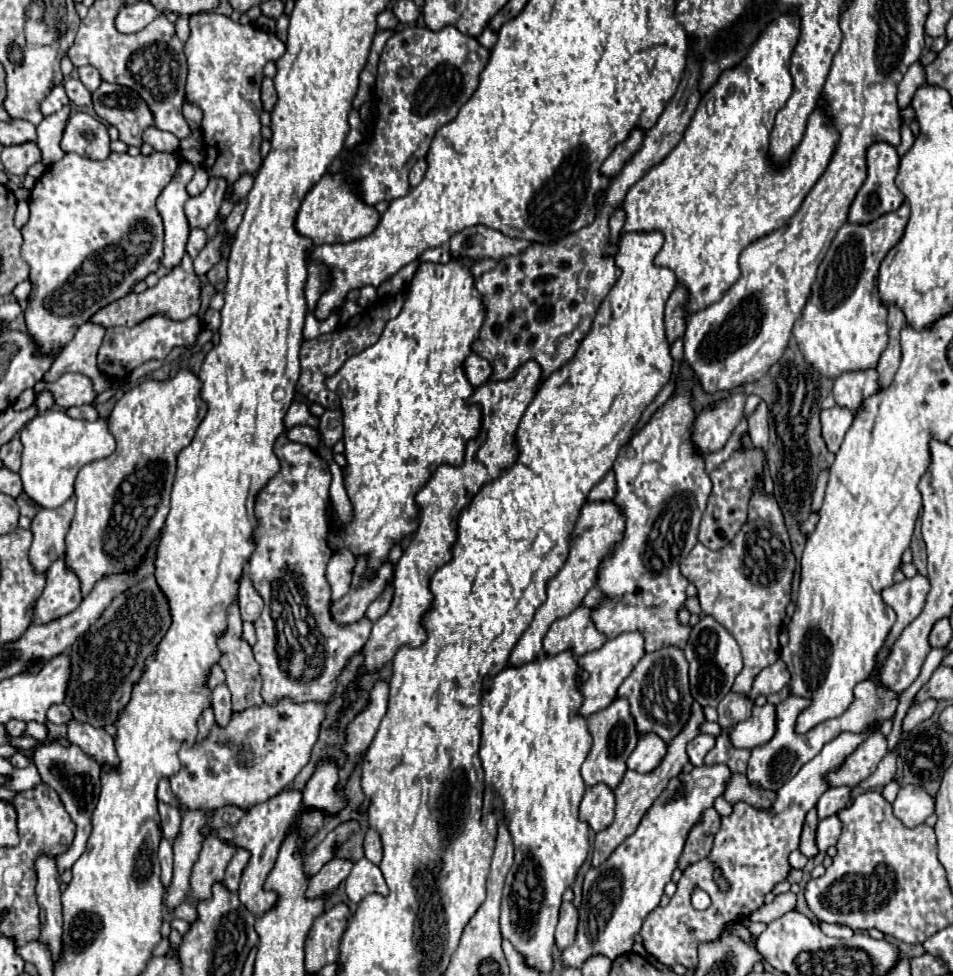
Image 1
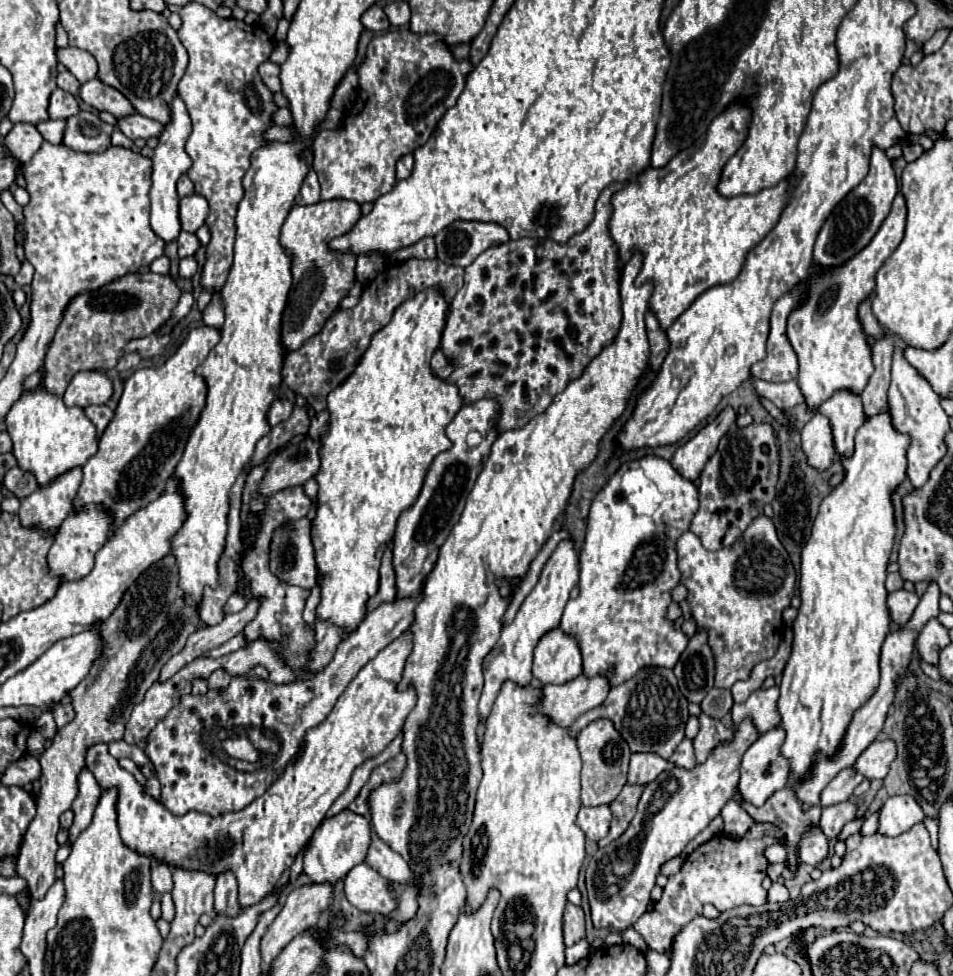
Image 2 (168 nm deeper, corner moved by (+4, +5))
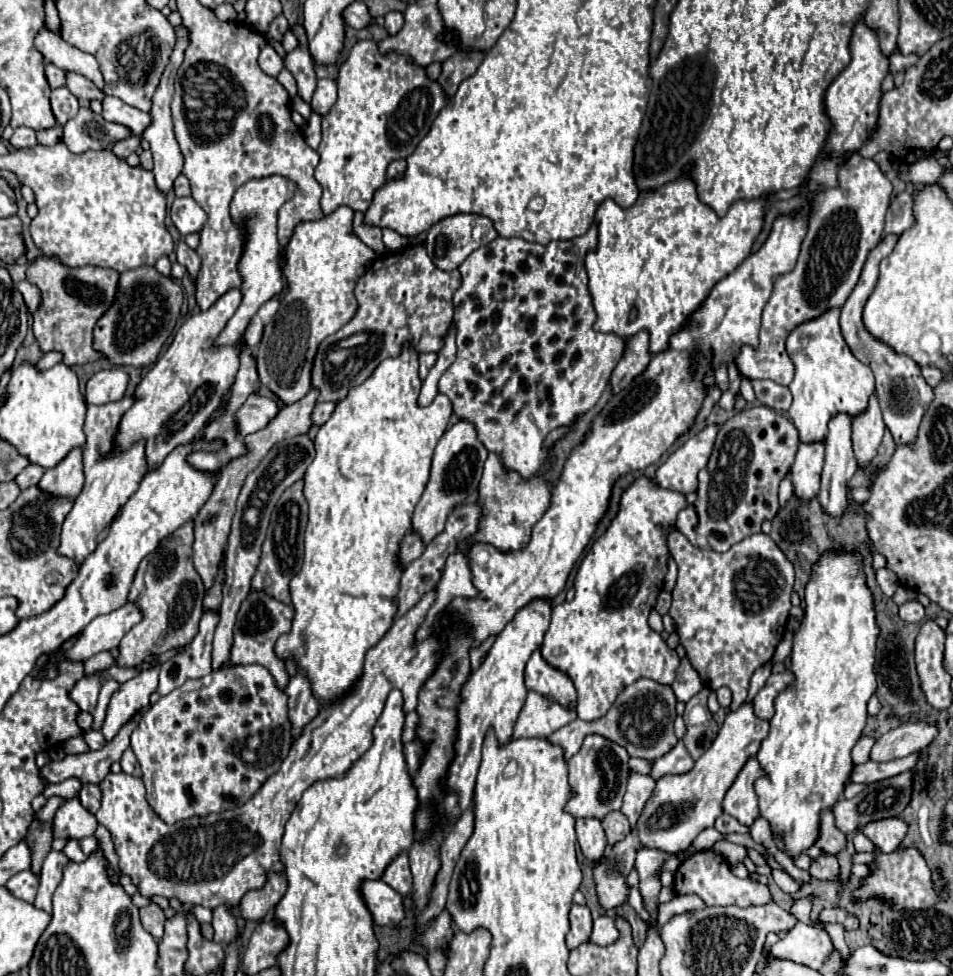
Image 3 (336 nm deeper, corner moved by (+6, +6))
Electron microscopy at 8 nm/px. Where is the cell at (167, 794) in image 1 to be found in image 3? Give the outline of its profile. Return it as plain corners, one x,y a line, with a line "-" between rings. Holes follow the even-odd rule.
91,730
91,732
85,732
85,734
83,734
83,740
87,742
89,750
99,750
99,748
105,744
105,738
103,738
103,734
101,734
99,730

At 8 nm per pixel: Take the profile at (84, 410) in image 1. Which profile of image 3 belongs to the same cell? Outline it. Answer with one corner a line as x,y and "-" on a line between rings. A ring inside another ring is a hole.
127,396
119,402
103,404
103,406
89,406
83,432
87,436
87,444
83,448
83,464
85,464
85,486
81,494
75,500
73,510
67,514
63,532
61,532
61,546
59,554
73,558
77,564
81,564
95,548
97,544
107,536
107,530
117,516
117,512
123,508
127,498
135,494
139,488
139,482
143,480
143,474
147,472
145,462
145,442
137,442
125,452
109,456
115,446
115,434
119,428
119,422
123,414
131,408
135,402
133,396

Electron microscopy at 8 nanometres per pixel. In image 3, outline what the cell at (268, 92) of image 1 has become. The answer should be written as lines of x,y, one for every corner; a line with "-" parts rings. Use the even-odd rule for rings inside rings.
265,42
263,50
261,50
261,54
259,54
259,66
261,66
261,70
263,70
265,74
269,74
269,76
277,76
279,70
283,68
281,56
275,52
275,48
273,48
269,42

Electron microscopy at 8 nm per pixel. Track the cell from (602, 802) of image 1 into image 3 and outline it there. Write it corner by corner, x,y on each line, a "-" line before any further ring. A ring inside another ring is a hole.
579,818
577,820
577,842
581,846
583,856
589,862
599,862
607,846
607,838
601,828
601,822
595,818

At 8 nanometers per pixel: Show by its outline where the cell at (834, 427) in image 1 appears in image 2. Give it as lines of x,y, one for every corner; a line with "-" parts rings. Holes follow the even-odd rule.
815,413
801,429
801,443
807,461
819,471
827,469
837,455
833,447
833,431
829,431
829,419
825,419
821,413

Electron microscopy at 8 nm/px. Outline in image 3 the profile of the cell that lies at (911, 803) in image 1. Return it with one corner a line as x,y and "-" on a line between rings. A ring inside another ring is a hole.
887,818
887,820
877,820
869,822
861,830
881,852
889,854
899,848
901,840
907,834
907,824
901,818

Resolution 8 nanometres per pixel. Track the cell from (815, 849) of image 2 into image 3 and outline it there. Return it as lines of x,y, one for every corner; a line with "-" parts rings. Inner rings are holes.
821,856
813,860
809,874
817,880
837,880
839,878
839,862
835,856

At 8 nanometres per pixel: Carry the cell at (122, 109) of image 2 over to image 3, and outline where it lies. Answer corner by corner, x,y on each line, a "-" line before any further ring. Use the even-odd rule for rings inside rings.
67,72
67,74
65,74
65,80
67,80
65,86
69,88
69,92
75,94
77,98
85,98
85,100
97,98
97,100
103,100
103,96
105,96
91,80
87,80
87,78
81,76
81,74

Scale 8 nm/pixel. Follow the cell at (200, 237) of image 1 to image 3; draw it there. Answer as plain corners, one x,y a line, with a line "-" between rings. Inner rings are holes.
179,242
177,248
175,248
175,254
177,254
177,262
187,268
187,272
191,274
191,280
195,282
199,268
201,268
201,258
197,256
197,252
191,250
185,242

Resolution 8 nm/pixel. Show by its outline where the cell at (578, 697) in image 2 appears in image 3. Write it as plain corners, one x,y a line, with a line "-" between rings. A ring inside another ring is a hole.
529,692
513,726
513,738
547,738
577,718
575,708
563,708
537,692

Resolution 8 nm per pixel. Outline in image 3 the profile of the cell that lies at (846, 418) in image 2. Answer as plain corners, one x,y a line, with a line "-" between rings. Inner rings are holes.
837,414
829,422
829,434
825,440
825,464
821,472
821,490
819,504
821,510
833,518
839,518
847,508
847,484
857,472
857,460
851,446
851,418
847,414

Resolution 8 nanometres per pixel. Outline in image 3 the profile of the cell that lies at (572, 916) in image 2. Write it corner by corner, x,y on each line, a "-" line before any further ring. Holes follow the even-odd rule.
573,904
569,920
571,920
571,930
567,934
567,948
573,950
579,944
589,940
591,928
593,928
593,920
591,920
589,908
587,906
579,906
579,904

